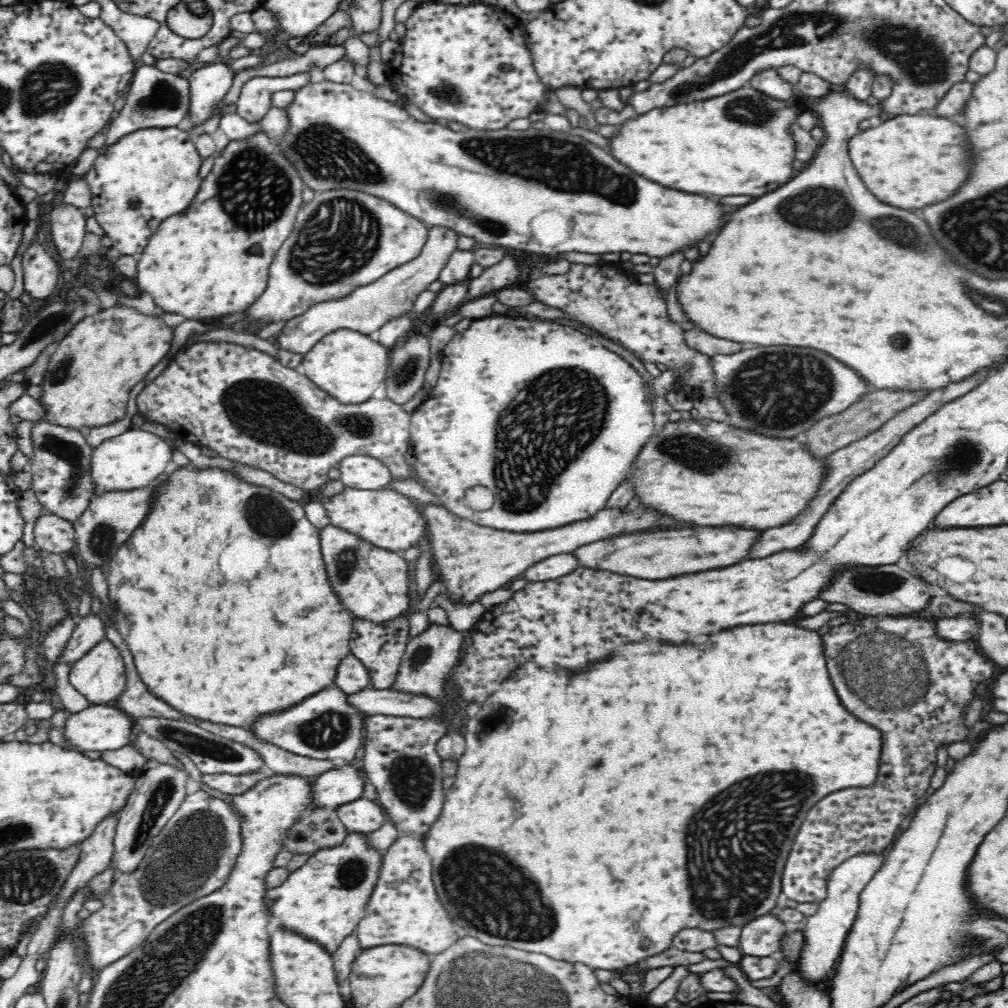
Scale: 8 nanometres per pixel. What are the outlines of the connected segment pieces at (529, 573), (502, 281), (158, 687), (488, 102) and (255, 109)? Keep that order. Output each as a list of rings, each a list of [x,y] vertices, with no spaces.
[[[564,554],[564,556],[550,556],[548,560],[542,560],[534,566],[530,566],[521,578],[530,582],[548,582],[548,580],[555,580],[560,576],[570,574],[572,570],[578,568],[578,562],[572,554]]]
[[[505,256],[499,263],[485,268],[479,277],[469,279],[466,300],[488,296],[514,284],[520,274],[519,265],[513,257]]]
[[[186,465],[167,474],[154,488],[150,514],[140,524],[140,528],[136,528],[134,536],[130,536],[130,540],[126,540],[126,544],[122,544],[122,548],[119,548],[109,560],[108,576],[106,576],[108,596],[119,618],[117,629],[124,643],[128,644],[138,674],[142,682],[147,684],[148,690],[182,715],[190,716],[191,719],[240,728],[248,728],[258,716],[266,712],[286,710],[298,704],[300,700],[304,700],[304,696],[324,690],[334,680],[340,660],[350,654],[348,644],[355,616],[352,618],[352,613],[340,604],[340,598],[336,596],[336,592],[328,582],[319,530],[320,528],[306,517],[304,506],[298,501],[290,500],[271,488],[250,484],[233,470],[217,466],[198,468]]]
[[[422,2],[405,22],[406,34],[400,44],[400,50],[391,57],[388,62],[395,72],[396,83],[395,89],[399,95],[408,103],[418,107],[422,113],[437,120],[446,120],[447,122],[456,122],[464,125],[465,129],[472,129],[484,132],[496,132],[507,129],[510,123],[518,119],[526,119],[532,113],[542,110],[543,103],[546,100],[549,88],[540,80],[536,74],[533,58],[529,51],[526,39],[524,38],[523,22],[510,13],[506,13],[498,6],[484,6],[484,3],[478,2],[474,6],[446,6],[446,4],[435,2]]]
[[[309,73],[293,74],[287,77],[257,76],[242,85],[237,114],[251,124],[260,122],[269,112],[271,97],[283,90],[298,91],[310,82]]]

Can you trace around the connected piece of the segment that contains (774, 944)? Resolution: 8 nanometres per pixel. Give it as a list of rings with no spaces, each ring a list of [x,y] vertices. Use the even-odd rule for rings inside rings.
[[[776,915],[757,916],[741,929],[739,949],[744,955],[753,957],[775,956],[788,934],[785,923]]]

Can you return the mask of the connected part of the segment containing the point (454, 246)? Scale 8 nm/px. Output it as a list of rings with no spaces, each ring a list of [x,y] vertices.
[[[432,225],[428,226],[427,232],[426,244],[422,246],[422,250],[414,260],[390,270],[373,283],[356,288],[348,296],[314,304],[300,316],[287,320],[272,341],[278,343],[282,350],[303,356],[331,332],[347,328],[371,335],[381,329],[389,320],[402,315],[410,315],[415,311],[414,306],[418,296],[428,290],[432,282],[439,279],[443,268],[451,259],[450,255],[458,250],[460,235],[456,231],[448,227]]]

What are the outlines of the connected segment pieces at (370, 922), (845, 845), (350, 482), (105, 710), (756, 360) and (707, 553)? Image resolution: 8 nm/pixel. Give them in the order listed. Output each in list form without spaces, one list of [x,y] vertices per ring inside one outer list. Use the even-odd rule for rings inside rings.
[[[409,837],[395,840],[395,844],[383,854],[376,888],[356,929],[361,948],[380,944],[404,945],[432,958],[458,940],[450,915],[436,896],[432,871],[432,861],[422,840]]]
[[[854,616],[854,620],[847,621],[840,625],[830,628],[827,634],[822,636],[824,658],[826,659],[826,668],[828,669],[830,680],[836,686],[836,692],[840,694],[840,700],[844,704],[844,708],[848,712],[852,712],[856,718],[860,718],[863,722],[871,724],[882,733],[882,750],[881,762],[886,766],[880,766],[878,769],[878,776],[876,782],[872,787],[864,788],[847,788],[842,792],[834,792],[826,798],[822,798],[814,808],[810,808],[806,820],[802,823],[796,838],[794,839],[792,850],[787,858],[783,873],[782,873],[782,892],[788,896],[789,899],[796,900],[796,902],[817,902],[821,903],[826,898],[826,876],[830,874],[837,866],[840,866],[845,860],[850,857],[860,856],[880,856],[884,855],[884,848],[892,846],[892,840],[898,832],[900,822],[904,822],[904,818],[908,818],[912,814],[912,808],[916,804],[918,798],[922,798],[926,794],[926,790],[931,786],[931,778],[937,766],[937,752],[940,747],[947,747],[954,742],[974,742],[976,741],[977,733],[970,731],[972,726],[966,726],[965,715],[969,705],[976,699],[982,699],[985,703],[983,715],[987,713],[989,706],[989,686],[988,683],[994,679],[997,674],[994,671],[994,663],[982,654],[982,650],[978,647],[977,640],[971,639],[968,641],[948,641],[942,639],[940,632],[937,632],[937,622],[934,619],[927,620],[917,618],[917,616],[908,616],[906,619],[903,616]]]
[[[347,456],[338,464],[339,480],[345,487],[356,490],[386,489],[395,478],[381,460],[371,456]]]
[[[114,705],[94,706],[86,710],[69,715],[64,726],[64,736],[67,748],[86,753],[87,751],[118,750],[131,744],[131,736],[134,730],[134,720],[124,711]]]
[[[745,347],[734,354],[711,356],[711,361],[719,400],[730,414],[726,422],[766,436],[792,438],[824,416],[846,410],[868,390],[856,371],[814,348]]]
[[[697,525],[698,528],[684,530],[666,530],[666,532],[648,532],[648,534],[628,534],[612,540],[598,540],[594,544],[586,544],[574,552],[580,566],[592,570],[608,570],[622,576],[634,576],[644,580],[664,580],[670,576],[704,572],[714,568],[724,568],[730,564],[742,561],[748,554],[756,534],[754,529],[726,526],[708,528]]]

